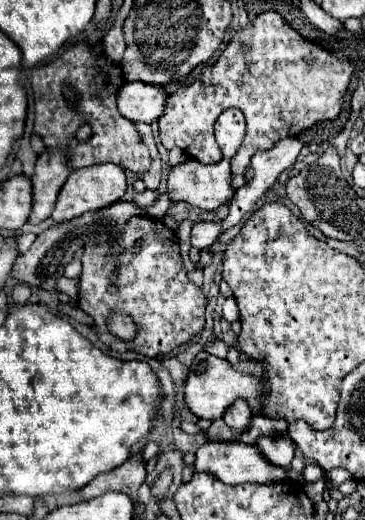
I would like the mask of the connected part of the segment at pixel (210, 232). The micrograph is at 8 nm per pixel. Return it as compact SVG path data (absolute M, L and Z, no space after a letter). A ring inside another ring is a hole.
M196 222L192 226L192 246L200 250L210 248L220 232L222 232L222 226L216 222Z

